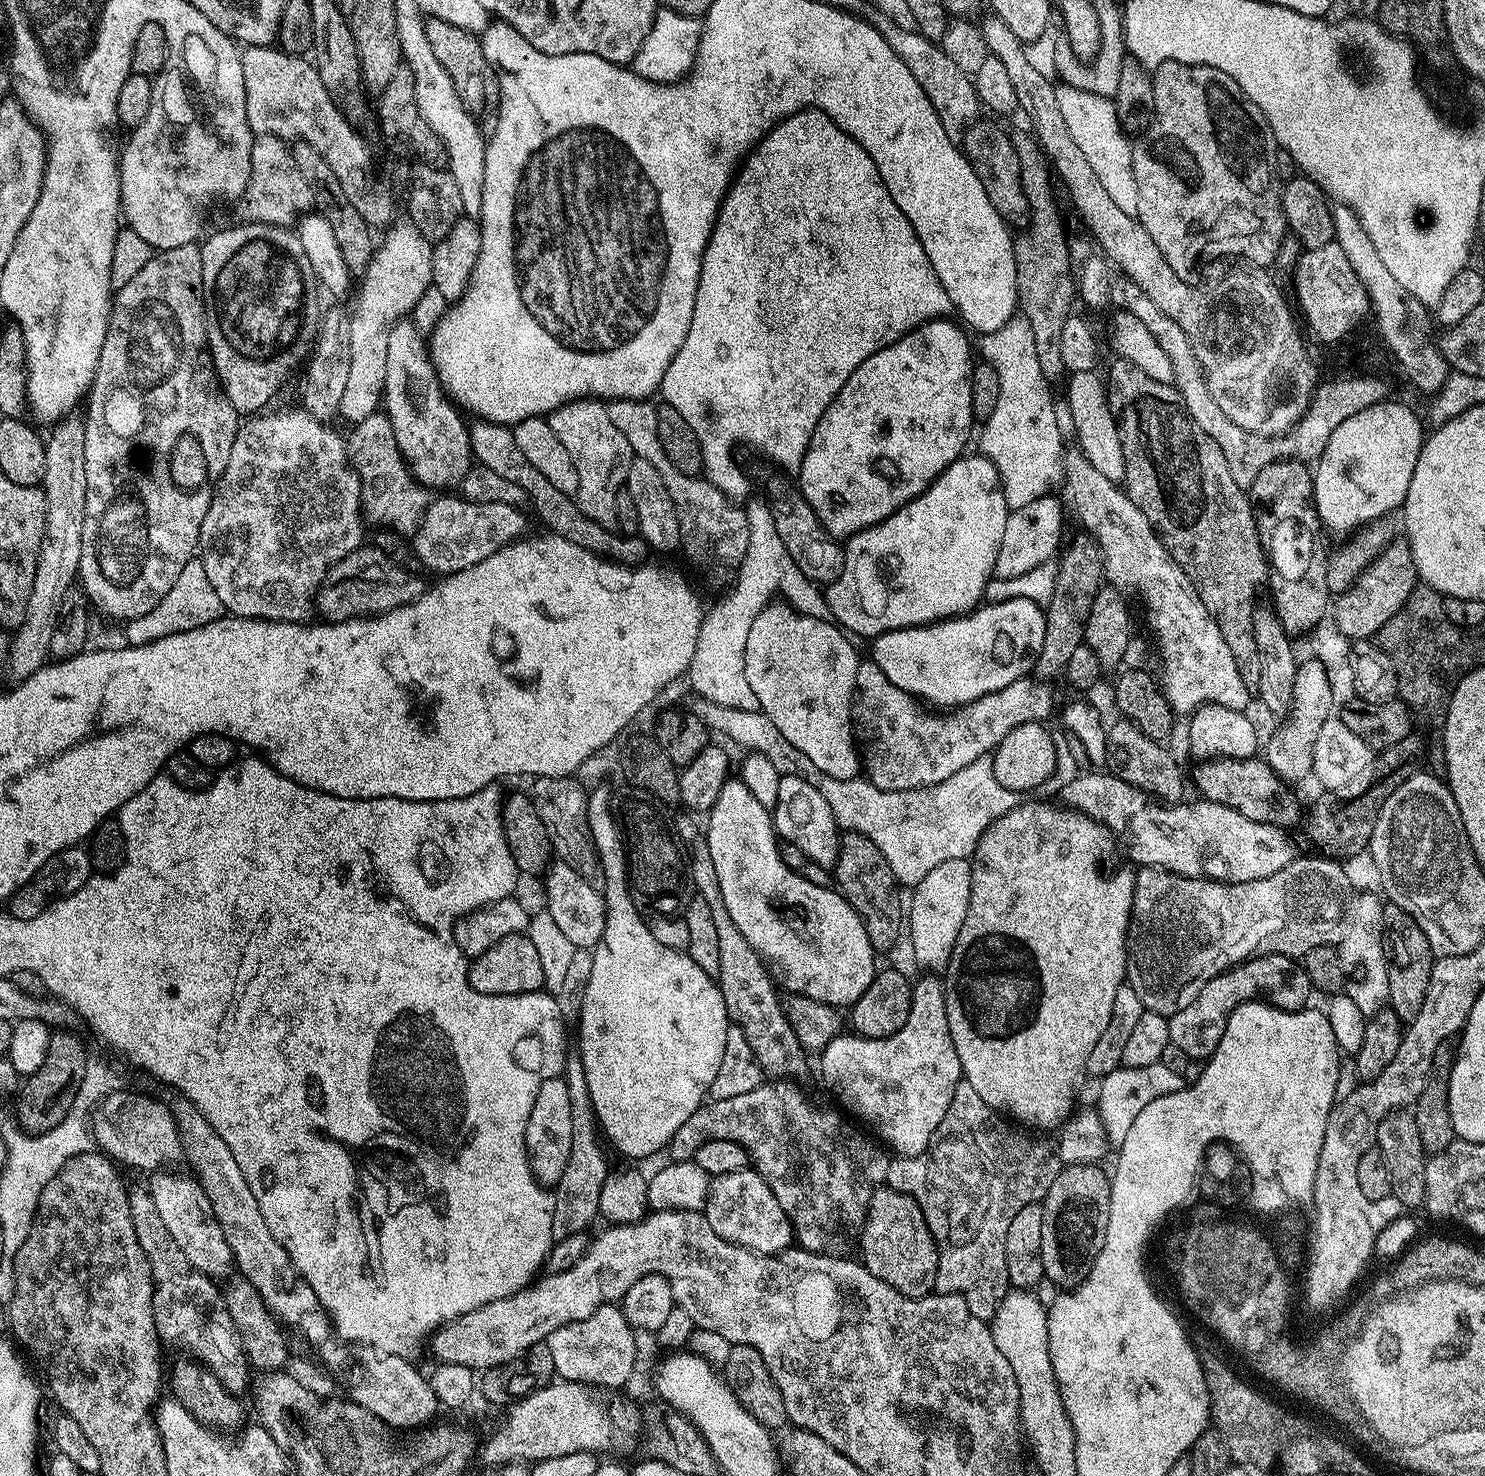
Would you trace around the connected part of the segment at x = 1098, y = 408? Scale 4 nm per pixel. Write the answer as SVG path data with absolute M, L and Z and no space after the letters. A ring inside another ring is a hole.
M1097 371L1074 372L1067 377L1068 384L1068 416L1076 427L1076 440L1084 457L1099 470L1102 478L1123 481L1126 474L1126 458L1120 445L1120 425L1114 415L1113 405L1106 395L1105 381L1097 375Z

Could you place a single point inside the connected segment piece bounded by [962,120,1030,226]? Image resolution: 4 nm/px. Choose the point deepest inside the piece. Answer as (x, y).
(992, 153)

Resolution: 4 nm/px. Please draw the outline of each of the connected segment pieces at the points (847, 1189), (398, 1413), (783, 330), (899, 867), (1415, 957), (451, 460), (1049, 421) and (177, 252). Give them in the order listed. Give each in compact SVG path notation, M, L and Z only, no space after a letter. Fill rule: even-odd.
M795 1080L761 1082L757 1088L750 1090L750 1094L705 1102L698 1111L690 1114L690 1118L686 1118L686 1122L682 1122L682 1126L678 1126L678 1134L674 1134L666 1152L672 1155L669 1157L673 1161L691 1160L693 1151L712 1139L728 1139L737 1143L748 1152L749 1157L754 1158L755 1171L771 1183L772 1193L792 1221L795 1243L807 1252L824 1254L835 1249L832 1247L836 1244L836 1231L843 1224L863 1225L872 1195L887 1181L890 1156L875 1139L867 1140L838 1113L828 1108L820 1109L800 1087Z
M383 1353L381 1356L366 1355L360 1368L360 1380L348 1392L349 1399L370 1411L389 1429L414 1428L426 1423L440 1410L429 1379L405 1356Z
M815 110L795 112L777 124L748 153L720 203L712 236L700 257L698 294L694 302L694 316L690 318L690 330L686 330L686 338L682 346L678 346L678 354L674 354L674 362L670 362L662 378L659 395L663 403L674 406L674 410L678 410L678 414L682 414L682 418L686 418L686 422L690 422L690 426L698 433L704 459L703 475L714 487L722 490L722 494L729 500L744 502L750 496L748 476L732 457L736 444L745 444L746 447L761 452L766 459L777 464L777 469L785 473L799 473L806 450L810 446L810 438L822 414L830 406L838 390L842 390L850 374L854 374L854 370L858 370L858 366L862 366L866 358L873 356L876 349L901 340L927 320L948 318L953 312L950 294L946 294L942 282L938 282L938 274L934 274L934 266L930 266L930 258L926 258L926 250L922 250L922 242L918 242L914 226L910 226L906 214L898 210L894 198L890 198L890 190L884 188L882 174L878 174L878 166L874 166L874 158L870 158L870 154L862 150L859 142L843 132L826 113ZM704 408L708 408L712 415L708 424L704 421Z
M984 753L942 782L906 791L882 791L862 776L854 779L831 778L810 760L808 768L816 772L816 780L809 780L808 783L822 794L830 806L831 813L834 814L838 828L858 832L870 838L886 858L897 883L904 888L919 887L926 874L934 870L940 862L969 859L985 830L1002 814L1009 813L1020 803L1019 793L1008 790L994 777L993 758L993 753Z
M1391 902L1384 905L1384 939L1388 953L1386 1004L1394 1014L1398 1014L1401 1022L1410 1022L1418 1018L1418 1010L1422 1010L1422 1002L1426 1002L1426 990L1430 986L1434 963L1432 947L1415 916Z
M408 318L398 320L388 329L382 408L388 413L390 424L394 426L394 438L398 438L398 450L412 469L412 475L415 476L416 481L429 490L435 490L435 488L440 488L436 490L452 490L464 481L464 475L474 464L468 437L469 425L464 424L465 417L461 409L448 399L448 393L440 384L436 368L430 359L430 344L425 333L423 336L410 321L411 319Z
M1022 314L1013 316L1010 322L1006 322L1006 326L1002 326L1002 330L994 330L993 332L985 332L979 337L980 348L978 344L978 352L982 355L983 363L994 366L994 370L998 370L998 382L1002 385L1002 391L998 394L998 406L994 409L994 414L990 414L988 420L983 421L981 430L978 432L978 440L980 436L980 448L978 448L979 455L985 456L998 470L1000 475L1000 485L1004 491L1004 497L1008 503L1009 509L1029 505L1036 498L1055 493L1058 485L1061 483L1064 475L1064 467L1062 465L1062 455L1064 452L1064 445L1060 442L1060 424L1056 421L1056 404L1052 401L1052 392L1050 389L1050 382L1042 374L1042 366L1038 366L1038 349L1034 346L1034 330L1030 330L1030 322Z
M199 243L186 246L174 246L165 252L157 251L115 293L112 302L112 312L108 316L108 329L106 330L106 342L102 342L102 354L98 358L96 377L92 379L92 387L86 397L88 404L88 416L84 421L84 449L86 450L86 506L84 517L86 526L82 526L82 558L80 559L79 583L82 591L88 597L93 609L101 608L112 620L127 622L154 610L158 602L178 582L178 574L182 574L182 566L190 562L197 555L200 547L200 531L202 530L202 518L206 518L206 510L212 501L212 490L216 481L226 470L226 462L230 462L230 456L142 456L140 450L144 450L148 442L150 432L150 420L156 420L156 402L164 402L164 394L216 394L218 396L219 378L216 377L216 367L212 364L212 354L208 350L208 328L204 325L204 287L202 286L202 254Z

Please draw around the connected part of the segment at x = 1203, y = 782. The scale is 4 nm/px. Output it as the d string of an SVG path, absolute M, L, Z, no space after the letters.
M1255 756L1250 759L1211 757L1200 762L1193 774L1199 795L1208 801L1230 806L1251 821L1274 824L1282 828L1296 822L1296 808L1288 799L1287 788L1269 761Z

